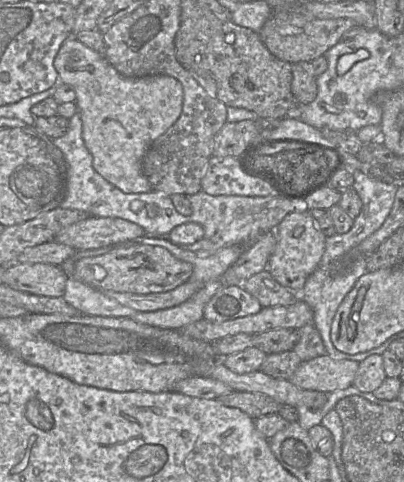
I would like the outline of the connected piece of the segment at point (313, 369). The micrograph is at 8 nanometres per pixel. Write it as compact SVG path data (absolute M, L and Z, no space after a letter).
M323 355L302 362L289 381L302 390L331 393L352 385L359 362Z

